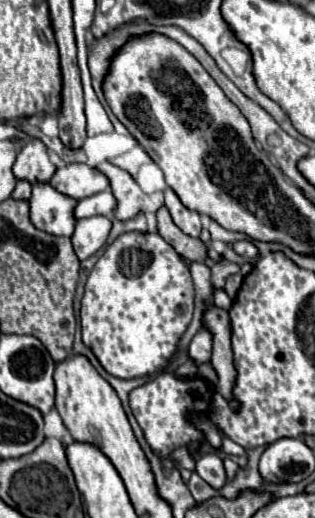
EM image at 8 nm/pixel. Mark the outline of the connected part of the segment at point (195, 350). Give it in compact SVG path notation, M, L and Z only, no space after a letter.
M202 327L190 343L190 359L194 359L200 365L206 363L210 355L212 355L212 333L206 327Z

